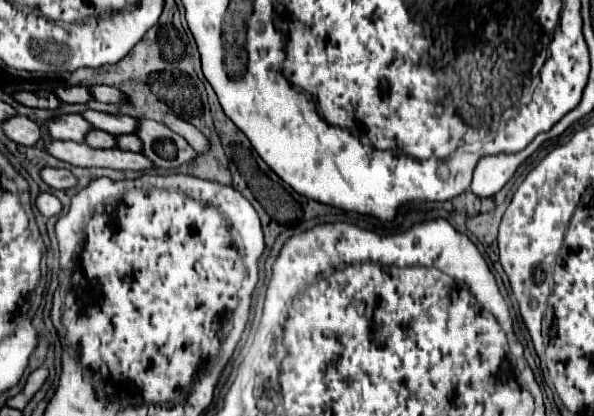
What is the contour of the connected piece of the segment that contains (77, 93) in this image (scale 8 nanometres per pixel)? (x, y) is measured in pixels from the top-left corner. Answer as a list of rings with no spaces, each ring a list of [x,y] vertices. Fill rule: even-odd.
[[[58,86],[58,88],[52,88],[52,92],[64,104],[72,104],[72,102],[82,102],[84,104],[84,102],[90,100],[90,94],[88,94],[86,86]]]

